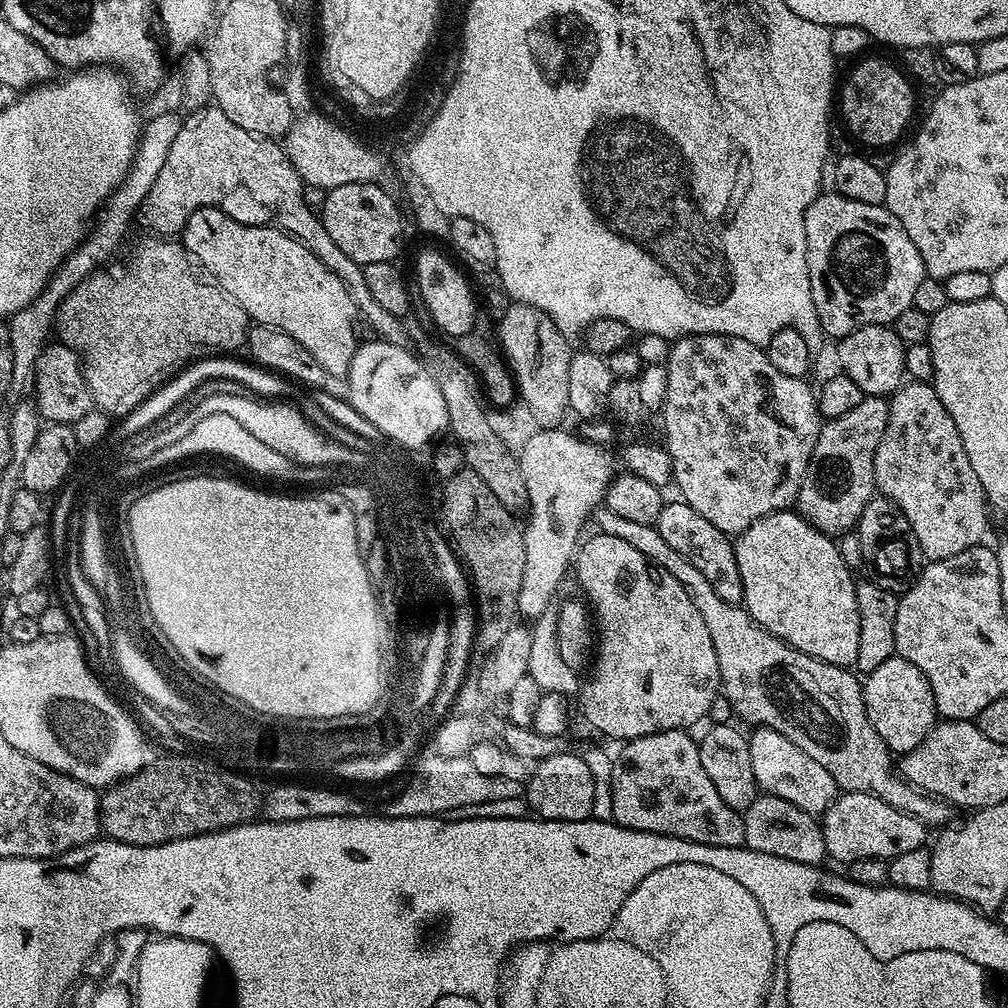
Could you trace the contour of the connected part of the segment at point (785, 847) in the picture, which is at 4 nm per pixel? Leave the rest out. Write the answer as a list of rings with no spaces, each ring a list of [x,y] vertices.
[[[760,794],[754,802],[750,802],[742,815],[744,847],[762,854],[774,854],[774,858],[790,858],[790,862],[817,866],[825,863],[823,860],[826,860],[826,842],[822,838],[820,820],[813,813],[794,806],[794,802]]]

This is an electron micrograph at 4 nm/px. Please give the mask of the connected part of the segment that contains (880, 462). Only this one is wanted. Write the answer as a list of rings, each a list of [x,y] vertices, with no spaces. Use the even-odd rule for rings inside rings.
[[[905,382],[892,393],[888,400],[886,430],[882,434],[882,442],[878,442],[874,454],[874,478],[879,495],[885,496],[888,500],[893,500],[910,522],[910,526],[918,538],[918,546],[923,550],[929,561],[954,558],[954,554],[962,554],[962,550],[977,547],[983,541],[980,539],[983,538],[984,531],[988,528],[988,516],[990,517],[988,497],[984,495],[982,482],[978,482],[978,474],[974,474],[974,466],[970,466],[970,458],[966,458],[966,446],[962,442],[962,434],[958,434],[958,426],[954,426],[954,418],[950,418],[946,406],[942,406],[942,398],[938,398],[938,394],[931,383]]]

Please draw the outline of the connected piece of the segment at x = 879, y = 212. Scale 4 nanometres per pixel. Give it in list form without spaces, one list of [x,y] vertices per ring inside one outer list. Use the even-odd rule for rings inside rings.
[[[835,190],[816,197],[806,210],[806,266],[810,274],[810,294],[814,298],[816,317],[825,337],[849,336],[854,330],[871,324],[892,326],[898,314],[912,307],[914,293],[926,275],[922,254],[910,242],[910,234],[902,230],[902,222],[890,214],[883,204],[854,202]]]

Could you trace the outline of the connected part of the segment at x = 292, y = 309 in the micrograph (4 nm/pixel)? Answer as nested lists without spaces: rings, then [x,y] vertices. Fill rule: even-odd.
[[[220,206],[199,208],[198,210],[194,210],[194,214],[190,214],[190,218],[186,222],[182,233],[182,243],[185,249],[194,257],[195,263],[199,267],[201,264],[213,276],[209,277],[215,281],[220,291],[225,292],[226,295],[231,296],[235,300],[236,305],[248,315],[249,321],[257,324],[265,324],[267,328],[281,328],[283,332],[290,334],[290,338],[294,338],[294,342],[298,342],[301,346],[306,346],[306,350],[310,350],[310,354],[314,354],[314,362],[318,362],[318,366],[322,366],[322,370],[329,377],[347,377],[348,367],[358,347],[358,341],[353,333],[353,321],[357,315],[354,302],[350,302],[350,294],[346,294],[346,286],[342,286],[338,274],[330,274],[330,270],[326,270],[326,266],[322,266],[322,262],[318,262],[318,258],[314,258],[314,254],[310,254],[310,250],[301,240],[288,235],[287,232],[281,232],[279,227],[259,228],[256,224],[239,224],[238,221],[231,220],[222,209],[224,208]]]

